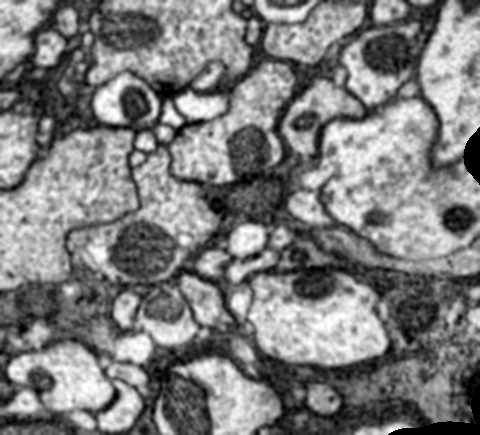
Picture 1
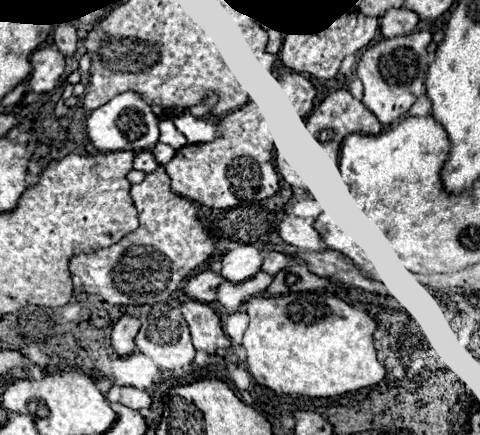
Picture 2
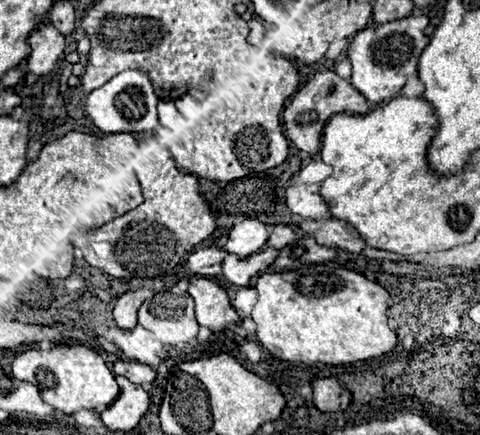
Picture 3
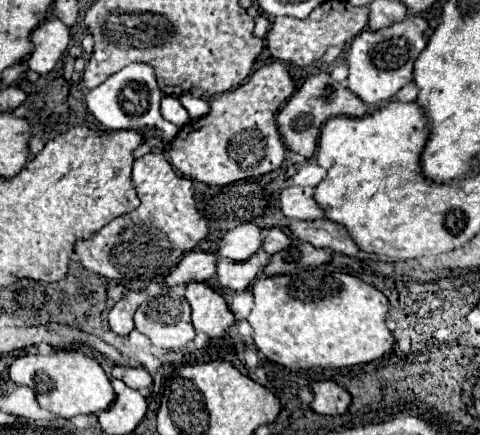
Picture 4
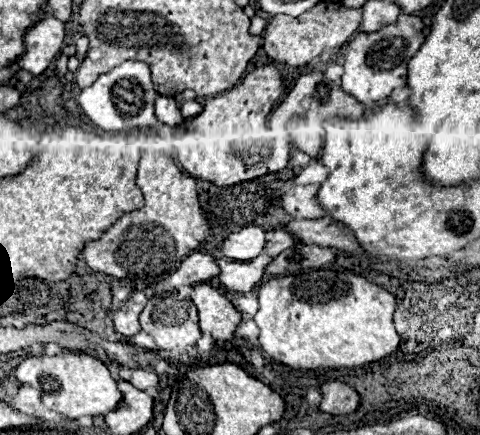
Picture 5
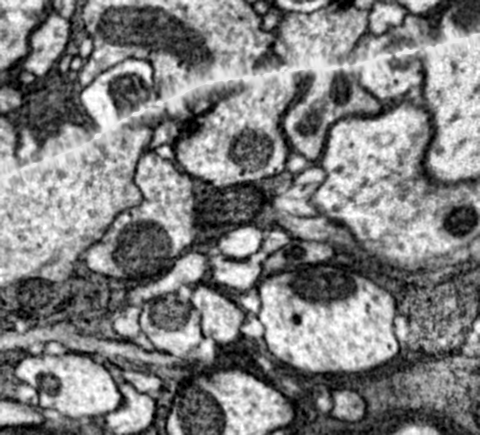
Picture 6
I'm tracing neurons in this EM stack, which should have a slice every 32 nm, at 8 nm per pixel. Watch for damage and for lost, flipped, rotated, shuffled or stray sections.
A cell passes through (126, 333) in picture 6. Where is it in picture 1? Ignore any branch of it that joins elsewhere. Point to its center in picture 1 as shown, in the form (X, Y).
(125, 308)

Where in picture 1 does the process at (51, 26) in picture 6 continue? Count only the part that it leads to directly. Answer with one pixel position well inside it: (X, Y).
(50, 45)

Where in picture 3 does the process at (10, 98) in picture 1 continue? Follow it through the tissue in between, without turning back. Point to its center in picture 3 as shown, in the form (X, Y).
(4, 104)

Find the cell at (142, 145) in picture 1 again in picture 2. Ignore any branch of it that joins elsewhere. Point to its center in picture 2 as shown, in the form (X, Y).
(144, 161)

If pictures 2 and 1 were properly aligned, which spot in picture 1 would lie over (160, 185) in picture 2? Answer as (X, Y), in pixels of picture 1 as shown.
(161, 165)

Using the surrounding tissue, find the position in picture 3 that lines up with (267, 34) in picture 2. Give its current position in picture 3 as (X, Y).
(246, 26)

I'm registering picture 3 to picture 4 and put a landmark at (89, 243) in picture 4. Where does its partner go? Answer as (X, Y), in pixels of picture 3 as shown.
(92, 239)

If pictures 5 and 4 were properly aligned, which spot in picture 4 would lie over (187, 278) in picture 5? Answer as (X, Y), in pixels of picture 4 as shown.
(181, 278)

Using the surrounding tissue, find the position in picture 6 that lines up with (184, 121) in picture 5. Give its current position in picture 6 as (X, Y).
(195, 117)

